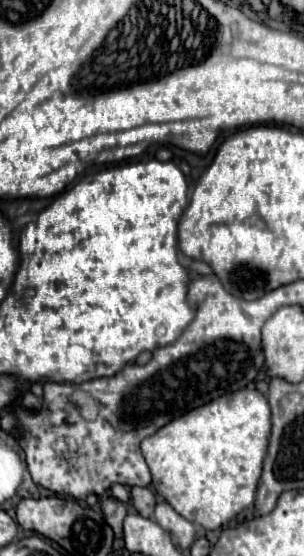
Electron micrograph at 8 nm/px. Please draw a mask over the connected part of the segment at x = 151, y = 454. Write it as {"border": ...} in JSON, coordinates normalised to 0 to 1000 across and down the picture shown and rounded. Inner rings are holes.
{"border":[[[842,698],[737,709],[671,730],[651,730],[645,737],[625,737],[618,745],[599,745],[592,752],[572,752],[461,799],[500,849],[500,878],[625,939],[651,939],[678,953],[724,950],[836,903],[888,770],[882,719]]]}

